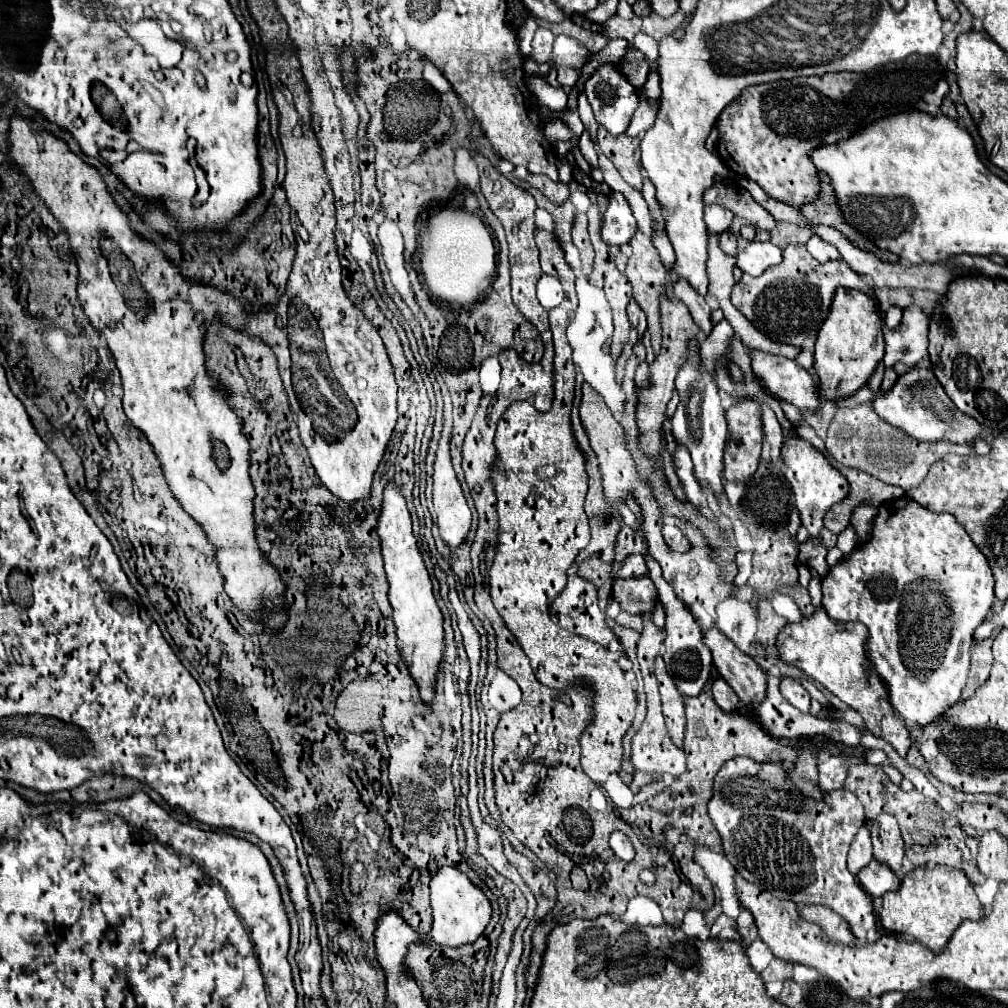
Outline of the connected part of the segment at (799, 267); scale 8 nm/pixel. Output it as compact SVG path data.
M787 245L783 249L783 261L769 267L761 277L743 275L731 291L731 303L767 337L801 347L805 339L815 337L819 327L829 315L829 307L837 287L859 289L873 297L873 287L857 273L853 273L841 259L829 263L817 263L805 249L805 245Z

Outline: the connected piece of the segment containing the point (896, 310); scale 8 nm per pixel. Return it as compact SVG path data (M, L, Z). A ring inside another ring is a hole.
M891 305L891 307L885 311L883 321L885 321L885 325L887 325L889 329L895 329L895 327L899 325L899 321L901 321L901 315L903 315L903 309L901 309L901 307Z

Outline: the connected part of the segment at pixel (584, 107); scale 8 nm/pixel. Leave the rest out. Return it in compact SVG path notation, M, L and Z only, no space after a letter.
M579 89L579 95L577 95L577 99L579 99L579 107L577 107L577 111L579 111L579 115L581 115L581 121L583 121L583 125L589 129L589 133L591 133L591 137L593 137L593 141L595 141L595 133L597 133L597 121L595 121L595 117L593 117L593 111L591 111L591 107L589 107L589 101L585 99L585 93Z

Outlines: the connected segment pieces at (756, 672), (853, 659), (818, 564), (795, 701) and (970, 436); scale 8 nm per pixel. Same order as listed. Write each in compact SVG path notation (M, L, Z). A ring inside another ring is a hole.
M715 627L703 629L703 643L709 647L719 675L731 685L739 699L749 707L761 703L767 687L767 677L761 667Z
M821 609L811 617L801 619L799 623L787 623L779 631L775 647L779 651L779 659L795 665L805 675L809 675L833 695L837 695L843 703L853 707L863 717L865 727L869 727L873 735L885 739L899 753L899 757L905 759L907 749L911 747L911 737L903 719L889 705L885 687L869 669L869 661L863 653L865 639L867 627L863 627L861 623L835 623Z
M809 539L805 543L799 545L801 551L797 555L797 561L805 567L811 567L819 573L819 577L823 577L827 571L829 571L829 565L825 561L827 557L827 549L817 541L817 539Z
M783 679L781 685L779 685L779 689L781 689L781 695L793 707L797 707L799 711L809 711L811 697L809 697L809 693L803 689L803 685L799 681L795 681L795 679Z
M913 369L897 379L889 393L879 393L873 399L875 413L891 423L893 427L905 431L919 441L949 441L949 443L973 443L975 439L995 439L999 433L981 427L973 417L965 415L947 397L941 383L935 379L931 369Z

